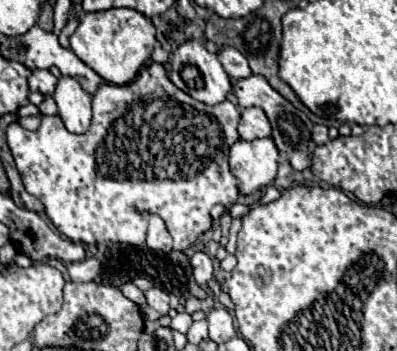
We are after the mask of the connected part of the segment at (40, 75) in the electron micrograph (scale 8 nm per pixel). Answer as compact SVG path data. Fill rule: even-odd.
M33 69L31 77L27 81L29 81L31 91L39 91L43 95L51 95L57 85L57 77L51 75L51 71L47 71L47 69Z

